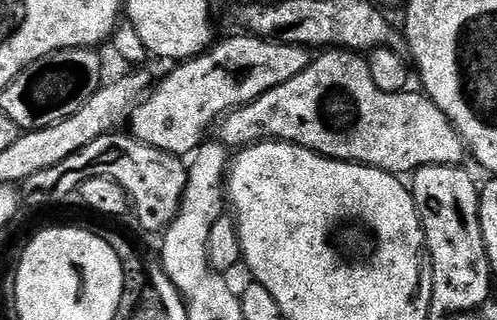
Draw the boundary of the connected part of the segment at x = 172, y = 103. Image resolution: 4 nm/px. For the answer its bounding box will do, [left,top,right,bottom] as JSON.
[130,35,314,155]

